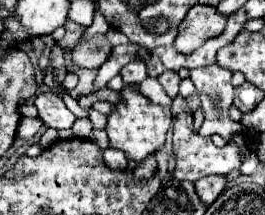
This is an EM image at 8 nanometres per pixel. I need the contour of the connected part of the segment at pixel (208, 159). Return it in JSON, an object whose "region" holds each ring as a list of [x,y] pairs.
{"region":[[[181,112],[173,124],[173,160],[175,160],[175,170],[173,170],[175,180],[197,182],[203,176],[227,176],[231,170],[239,170],[243,154],[239,144],[225,144],[223,148],[219,148],[211,142],[211,138],[203,138],[193,128],[193,114]]]}

